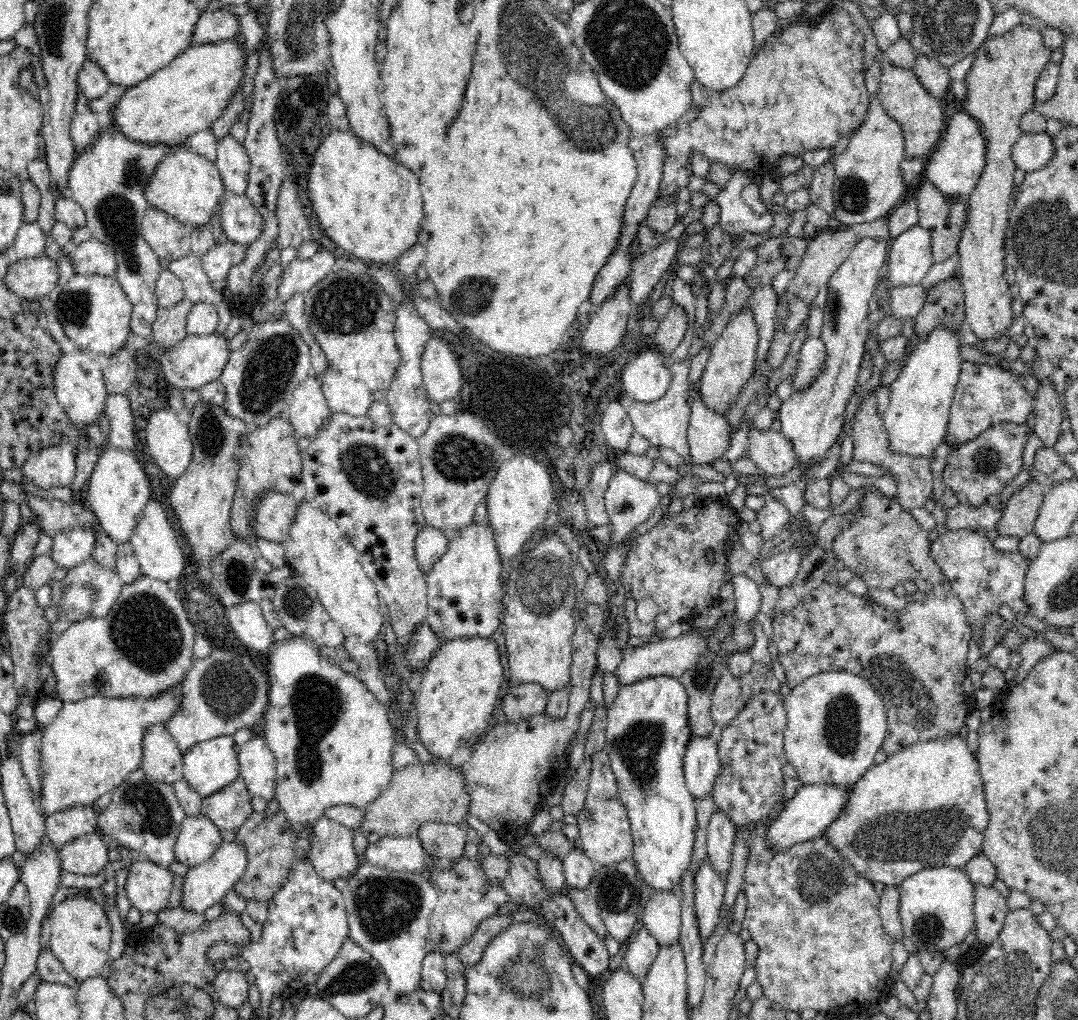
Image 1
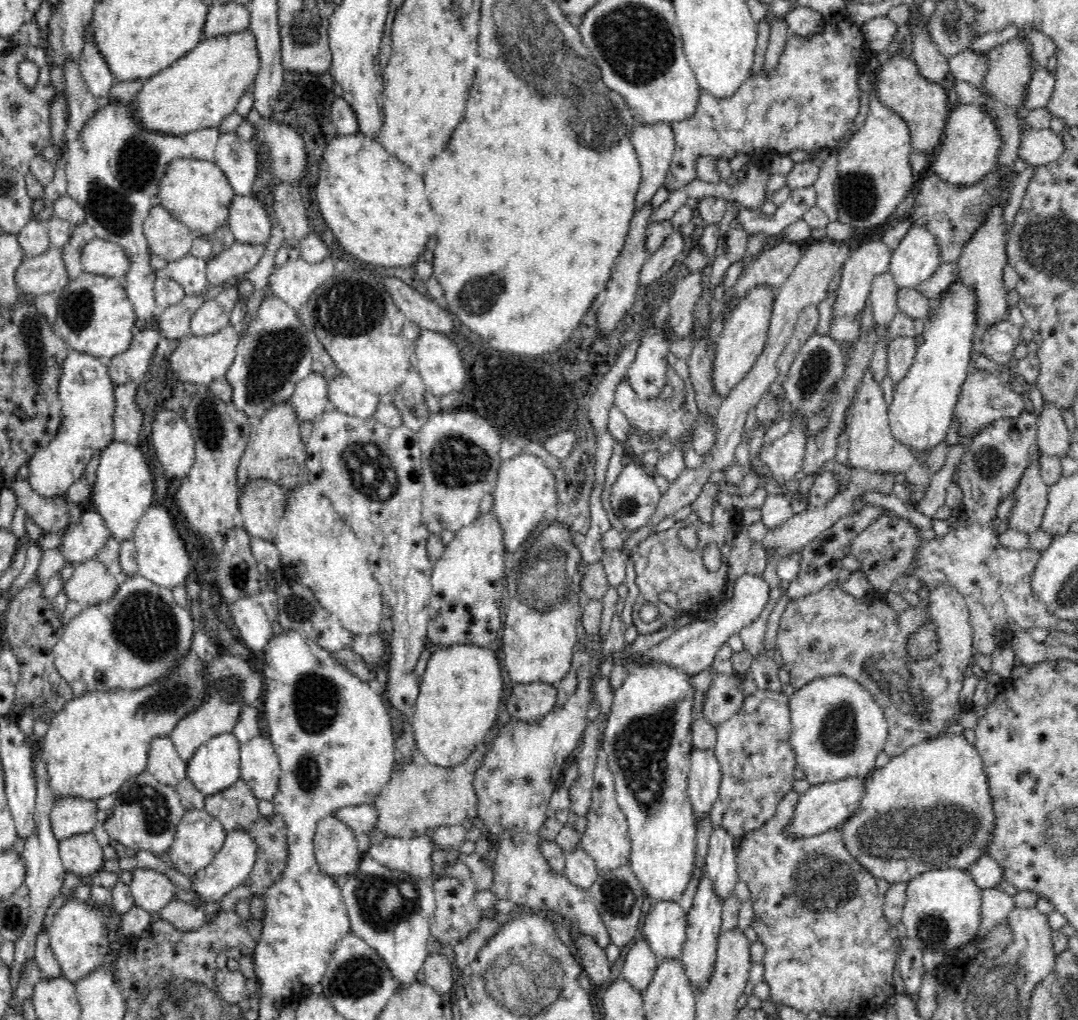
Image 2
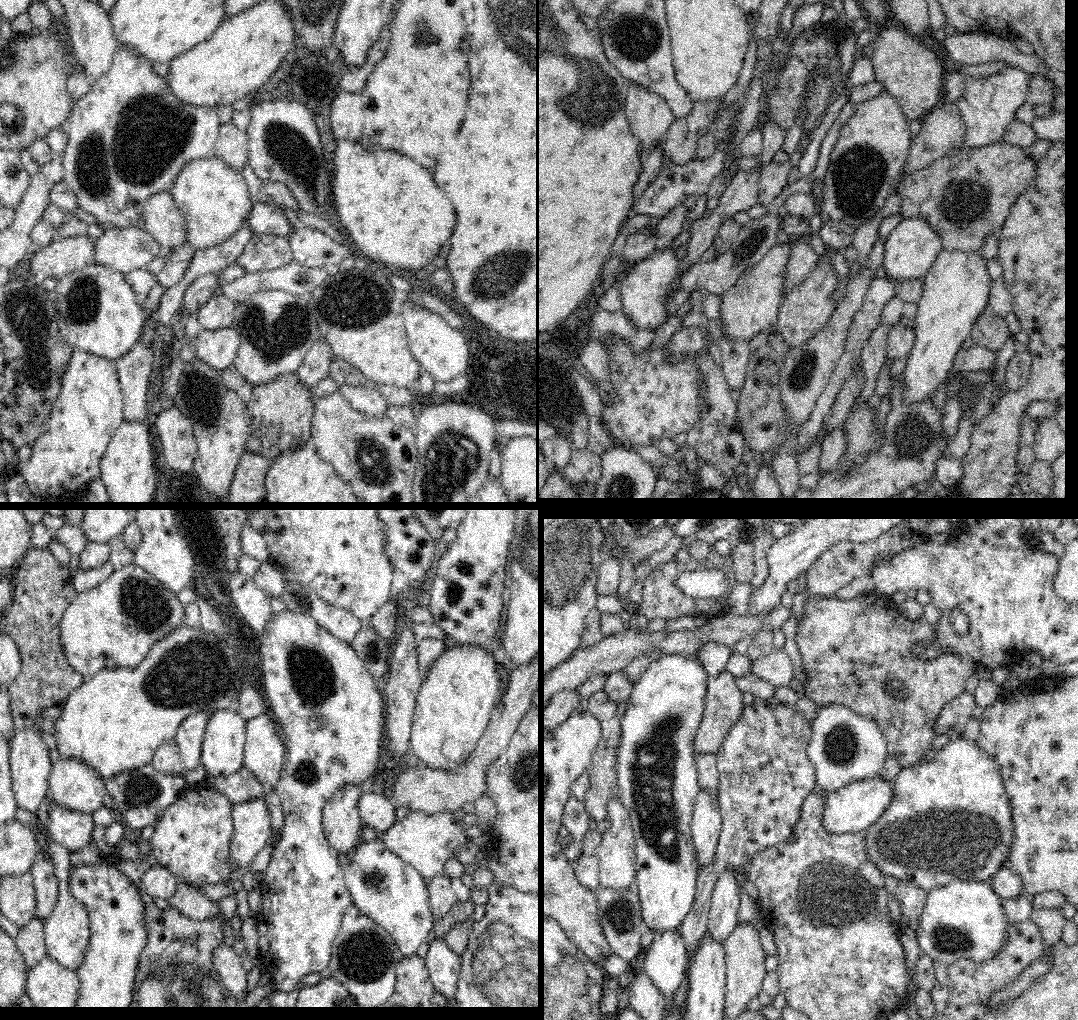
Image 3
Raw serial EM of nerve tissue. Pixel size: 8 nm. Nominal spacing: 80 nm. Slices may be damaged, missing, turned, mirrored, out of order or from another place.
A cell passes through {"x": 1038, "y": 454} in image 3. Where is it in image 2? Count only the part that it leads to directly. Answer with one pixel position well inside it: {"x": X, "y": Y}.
{"x": 1053, "y": 437}

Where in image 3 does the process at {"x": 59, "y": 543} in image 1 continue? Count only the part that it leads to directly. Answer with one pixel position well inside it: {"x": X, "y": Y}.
{"x": 105, "y": 518}

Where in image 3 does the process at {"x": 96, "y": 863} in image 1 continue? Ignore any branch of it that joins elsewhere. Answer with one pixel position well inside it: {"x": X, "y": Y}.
{"x": 74, "y": 831}

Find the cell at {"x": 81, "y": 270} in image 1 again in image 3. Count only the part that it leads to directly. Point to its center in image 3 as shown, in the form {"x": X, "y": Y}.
{"x": 124, "y": 250}

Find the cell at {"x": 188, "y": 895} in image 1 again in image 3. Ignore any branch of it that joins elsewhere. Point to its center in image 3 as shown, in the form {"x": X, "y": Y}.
{"x": 252, "y": 823}

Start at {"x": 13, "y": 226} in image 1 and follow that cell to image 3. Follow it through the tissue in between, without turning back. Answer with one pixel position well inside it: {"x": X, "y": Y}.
{"x": 2, "y": 170}

